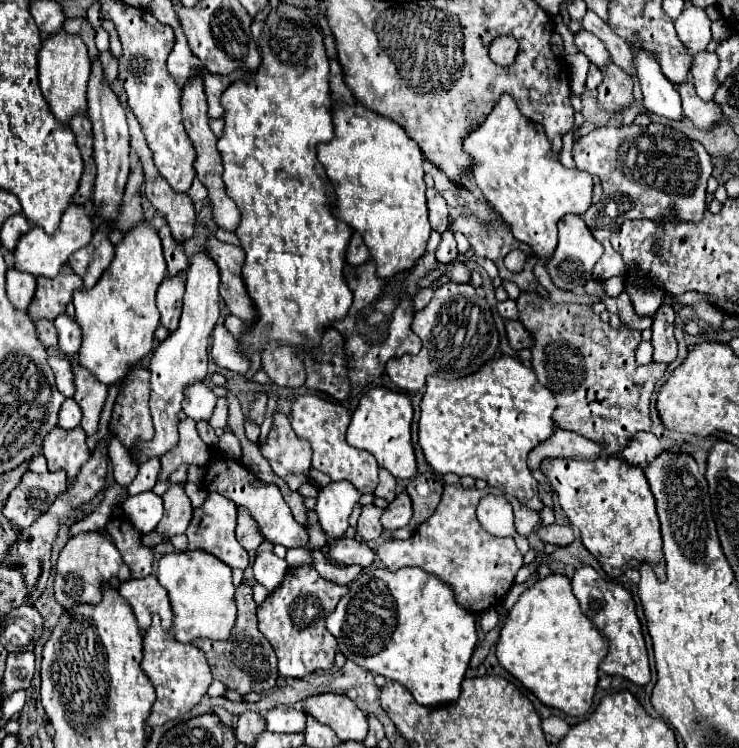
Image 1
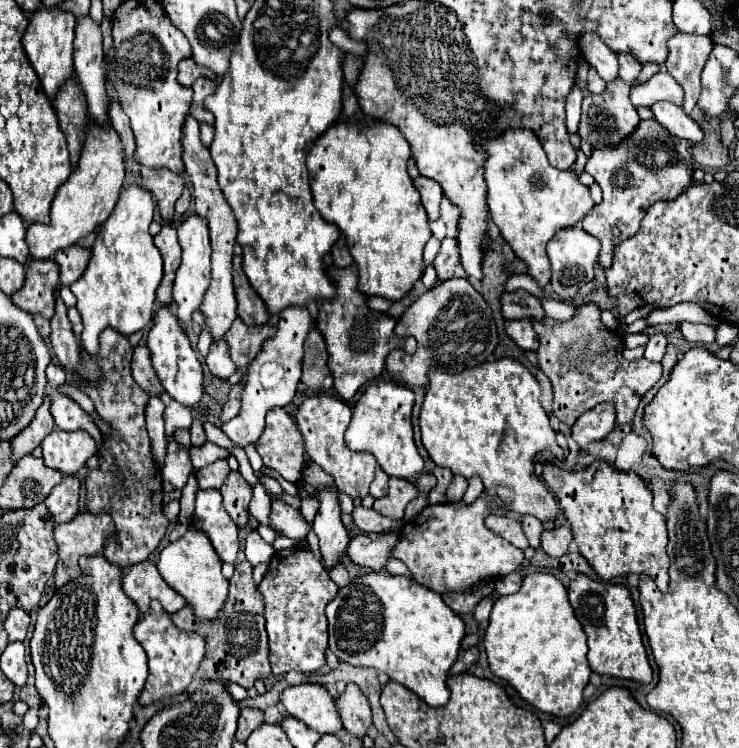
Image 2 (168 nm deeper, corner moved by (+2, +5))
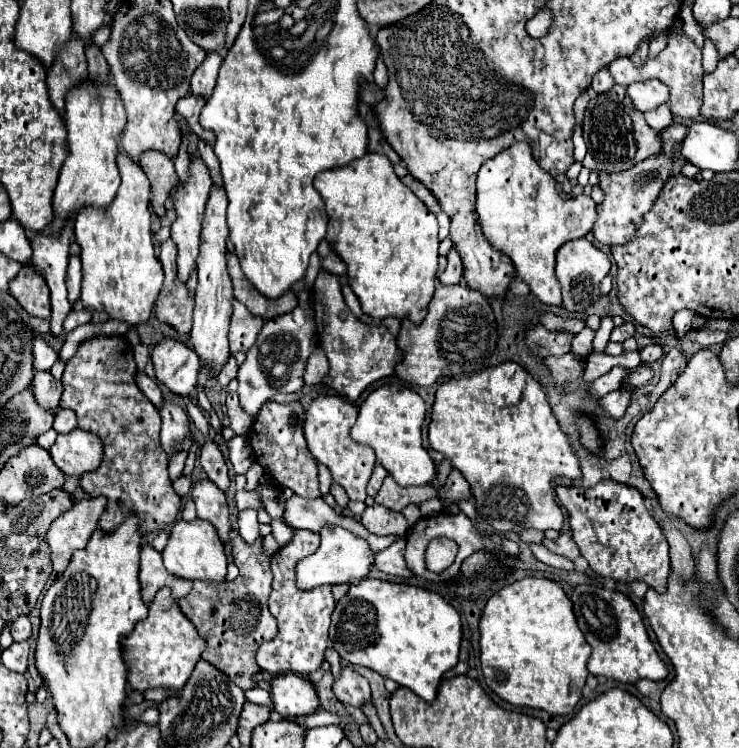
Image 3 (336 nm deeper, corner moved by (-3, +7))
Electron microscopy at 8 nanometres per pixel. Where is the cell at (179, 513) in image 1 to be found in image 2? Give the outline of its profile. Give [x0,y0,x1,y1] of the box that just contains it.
[161,439,193,489]

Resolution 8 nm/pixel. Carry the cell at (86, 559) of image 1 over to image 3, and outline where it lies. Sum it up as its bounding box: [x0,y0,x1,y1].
[46,497,106,575]

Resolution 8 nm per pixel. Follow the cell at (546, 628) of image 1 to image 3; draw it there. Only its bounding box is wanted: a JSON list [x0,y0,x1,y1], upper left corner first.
[478,577,590,715]

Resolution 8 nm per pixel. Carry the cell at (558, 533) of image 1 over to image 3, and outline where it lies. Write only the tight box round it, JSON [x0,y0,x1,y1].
[542,531,580,561]

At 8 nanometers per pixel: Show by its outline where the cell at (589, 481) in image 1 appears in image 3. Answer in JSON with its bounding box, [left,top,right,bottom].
[556,479,670,591]

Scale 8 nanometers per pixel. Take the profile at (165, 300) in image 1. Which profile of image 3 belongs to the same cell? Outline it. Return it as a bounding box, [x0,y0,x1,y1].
[152,337,200,395]

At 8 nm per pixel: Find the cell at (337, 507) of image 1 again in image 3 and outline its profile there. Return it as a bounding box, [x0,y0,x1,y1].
[296,527,374,591]

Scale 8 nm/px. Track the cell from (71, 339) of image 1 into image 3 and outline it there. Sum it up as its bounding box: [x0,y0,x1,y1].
[64,309,92,331]

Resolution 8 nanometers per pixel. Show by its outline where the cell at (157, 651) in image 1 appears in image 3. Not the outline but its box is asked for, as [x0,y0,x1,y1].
[120,587,206,693]

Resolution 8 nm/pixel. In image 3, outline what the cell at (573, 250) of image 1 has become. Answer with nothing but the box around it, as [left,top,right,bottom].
[556,239,610,311]

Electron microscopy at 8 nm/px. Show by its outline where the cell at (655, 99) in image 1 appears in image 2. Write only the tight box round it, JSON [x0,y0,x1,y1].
[651,101,703,143]

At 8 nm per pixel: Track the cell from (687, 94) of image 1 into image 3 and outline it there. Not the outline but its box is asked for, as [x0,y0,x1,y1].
[626,79,668,111]

